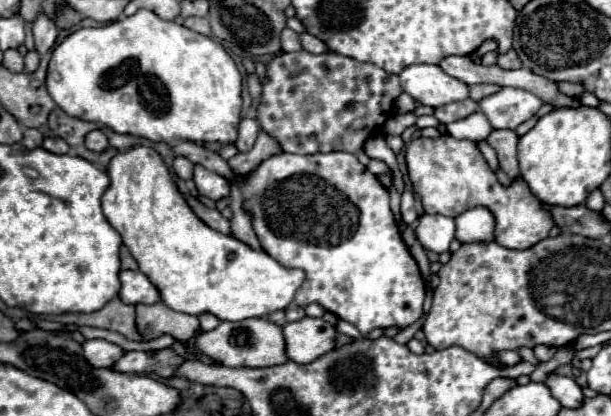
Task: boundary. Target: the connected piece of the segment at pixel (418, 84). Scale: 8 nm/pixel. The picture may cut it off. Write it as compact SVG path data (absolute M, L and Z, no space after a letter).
M409 65L399 75L401 87L415 101L429 107L441 107L469 97L469 87L443 73L439 65Z

